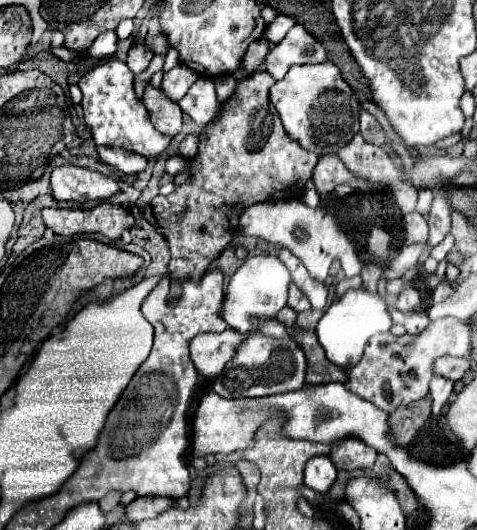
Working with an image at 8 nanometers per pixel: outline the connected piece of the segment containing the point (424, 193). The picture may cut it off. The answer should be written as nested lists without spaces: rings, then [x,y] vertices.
[[[421,189],[421,191],[418,192],[416,210],[424,216],[427,216],[431,207],[432,200],[433,195],[431,191],[428,189]]]

